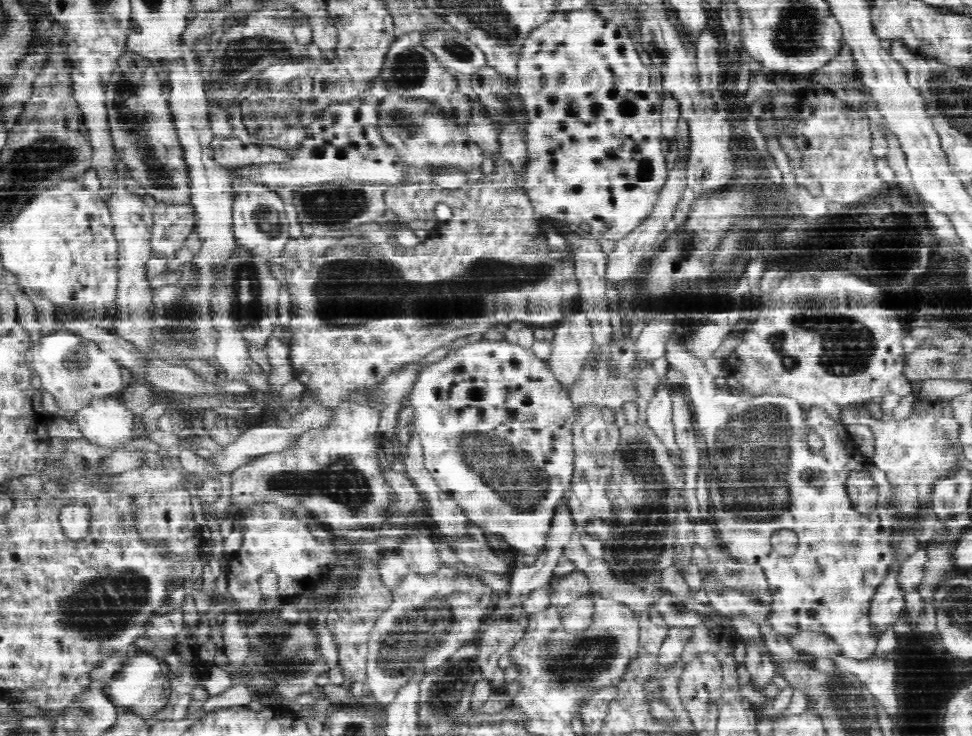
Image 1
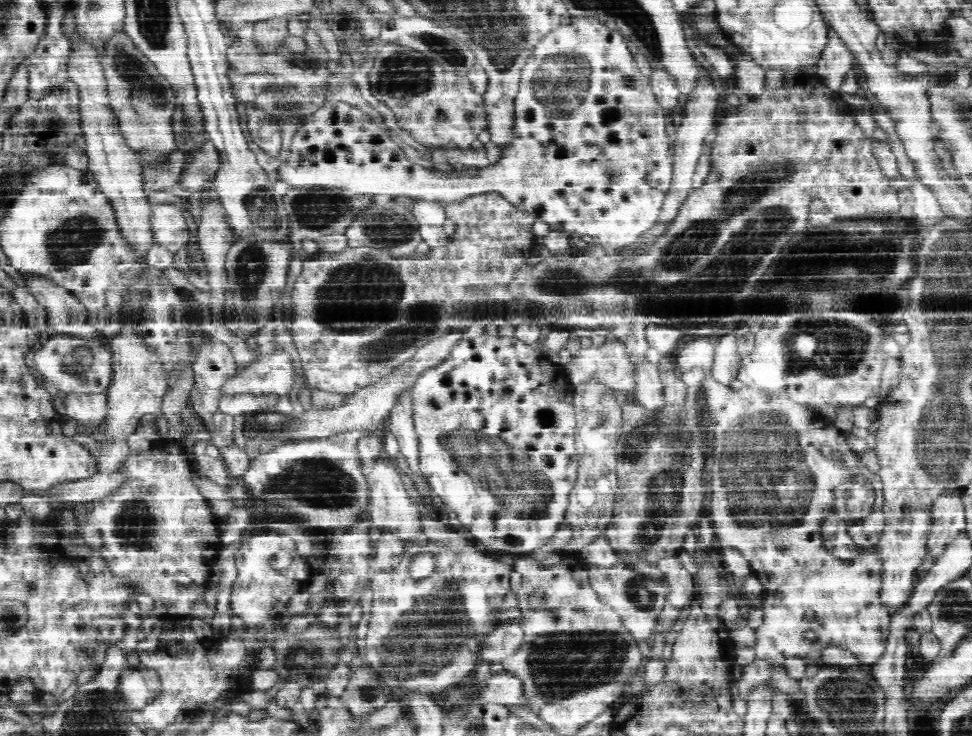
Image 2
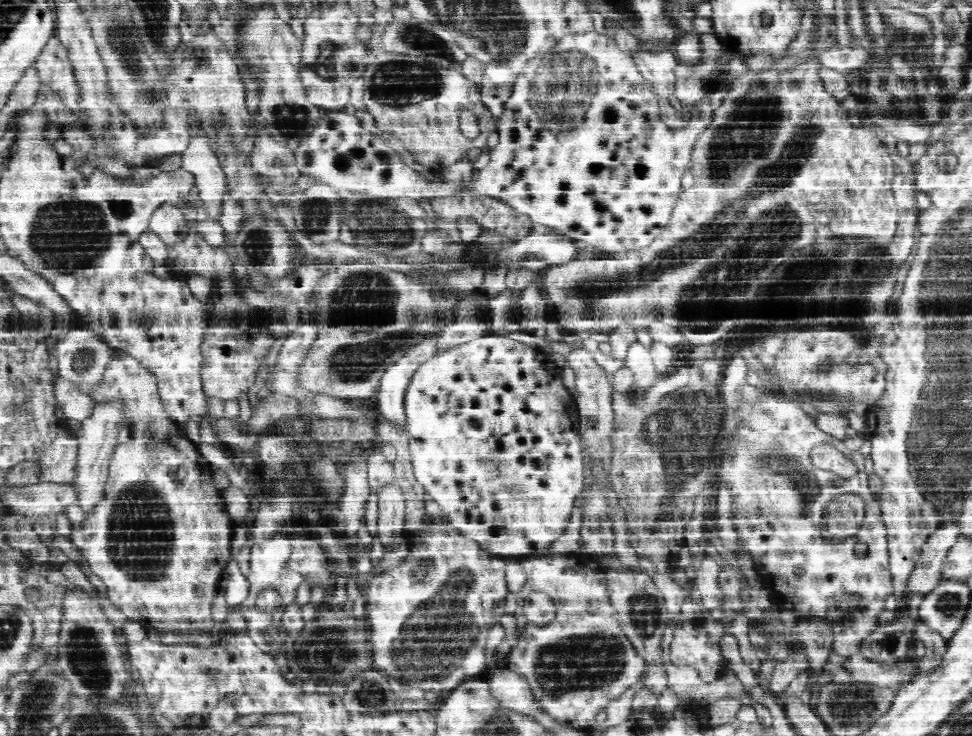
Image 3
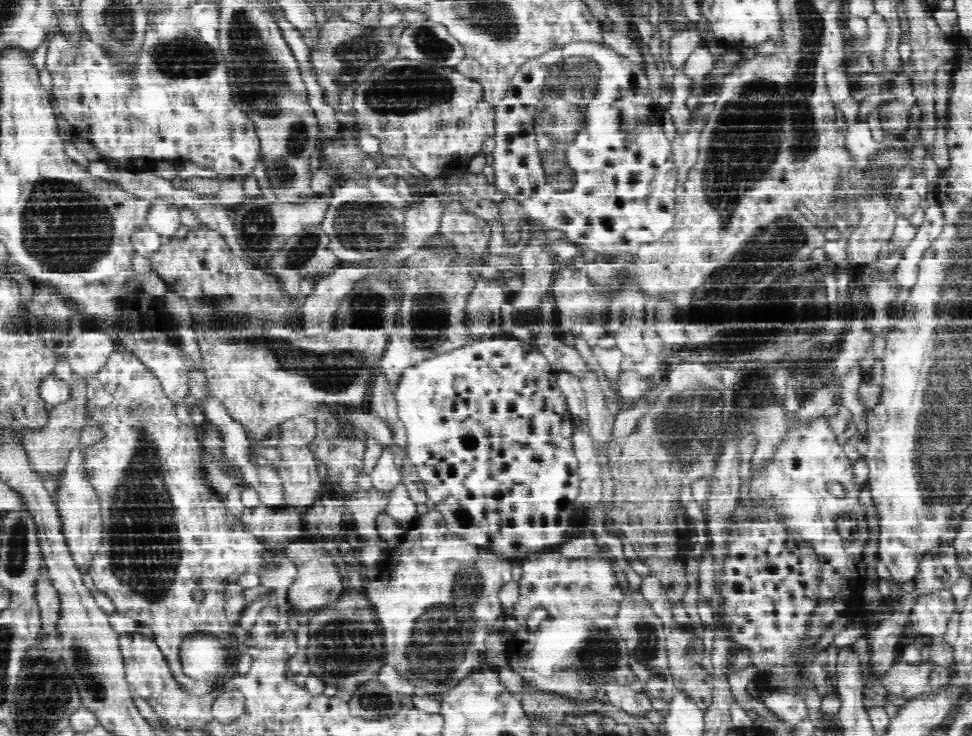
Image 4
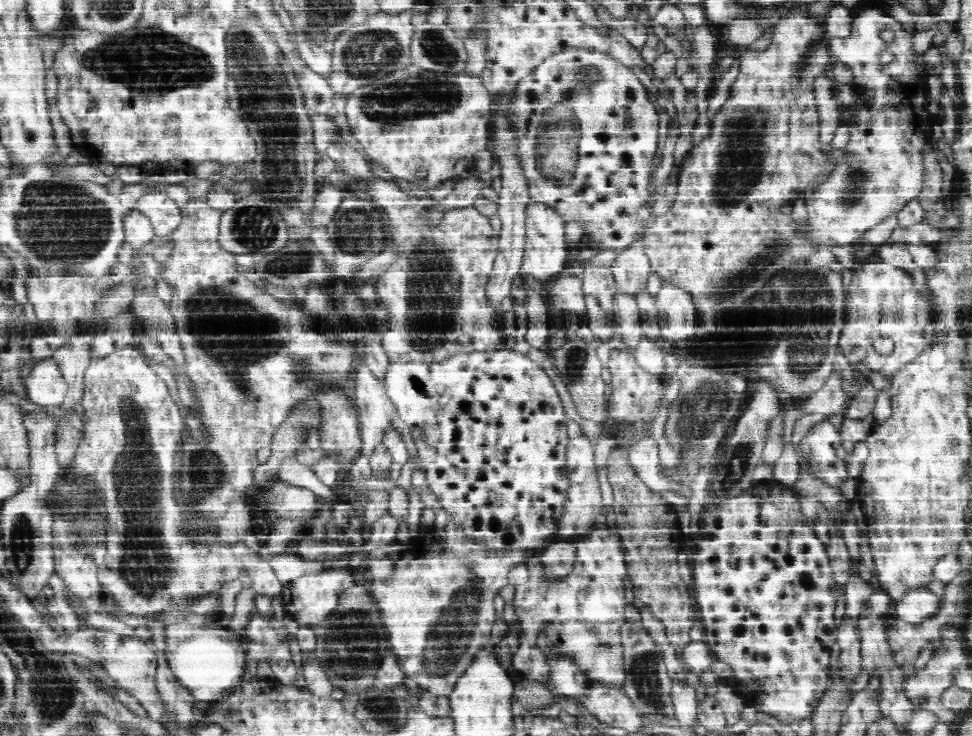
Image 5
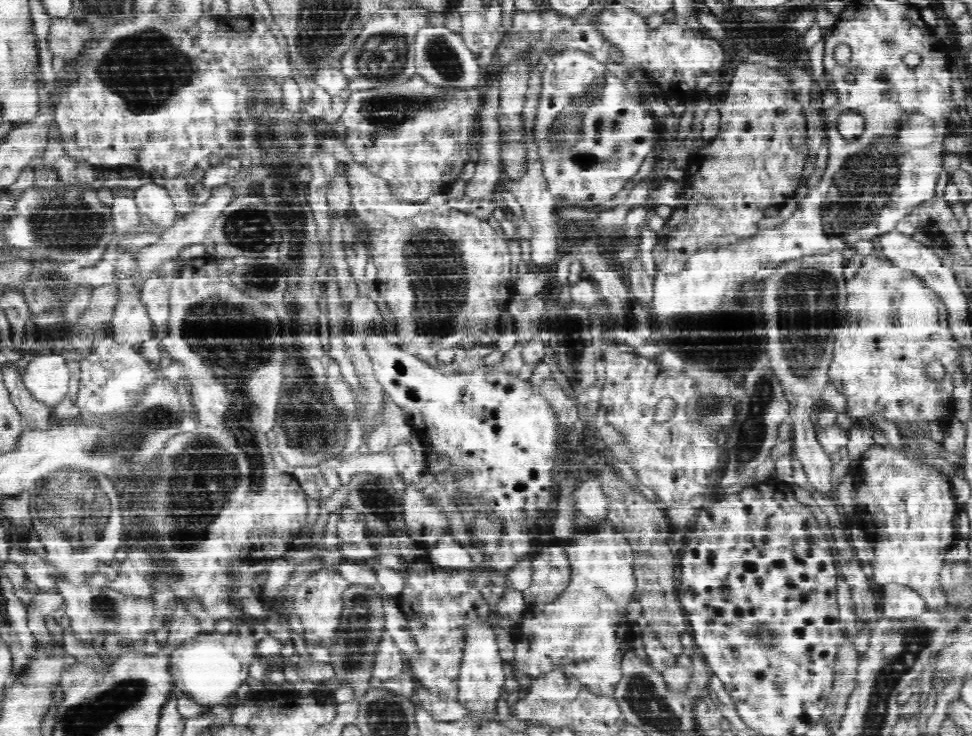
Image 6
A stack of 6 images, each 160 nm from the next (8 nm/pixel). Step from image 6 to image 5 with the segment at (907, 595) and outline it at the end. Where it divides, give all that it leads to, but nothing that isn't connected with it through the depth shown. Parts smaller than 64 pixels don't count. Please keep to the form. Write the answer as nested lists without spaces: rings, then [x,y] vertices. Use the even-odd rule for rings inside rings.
[[[914,590],[908,592],[908,596],[904,596],[904,600],[898,602],[896,606],[896,614],[910,624],[922,624],[924,620],[932,618],[942,606],[942,598],[936,596],[930,590]]]

